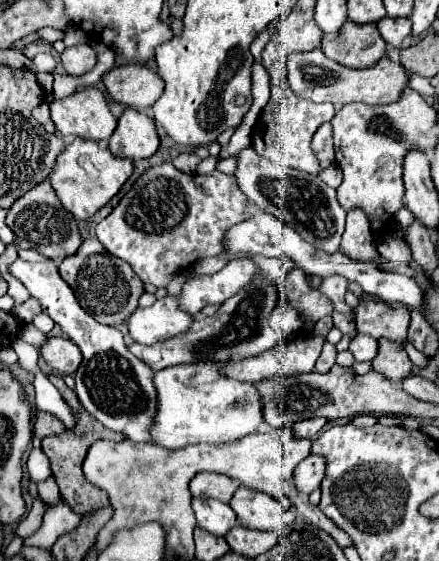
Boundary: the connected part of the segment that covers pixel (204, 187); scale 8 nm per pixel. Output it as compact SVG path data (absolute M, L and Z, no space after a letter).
M163 163L159 167L147 169L131 187L131 191L119 201L119 205L97 225L97 239L103 247L127 261L143 283L155 287L167 287L173 273L179 269L189 269L203 257L219 255L223 251L221 239L235 223L255 215L247 197L241 193L233 175L219 173L217 169L209 175L185 175L173 167L173 163Z

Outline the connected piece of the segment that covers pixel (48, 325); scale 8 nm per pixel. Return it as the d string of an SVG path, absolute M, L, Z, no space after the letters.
M44 312L37 314L32 324L44 334L49 333L54 327L54 321Z

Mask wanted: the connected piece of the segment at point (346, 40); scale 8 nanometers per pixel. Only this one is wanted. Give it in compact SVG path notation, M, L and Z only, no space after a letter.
M347 19L337 33L325 33L321 37L323 53L331 61L351 69L375 65L381 57L385 57L385 47L387 43L375 23L359 25Z

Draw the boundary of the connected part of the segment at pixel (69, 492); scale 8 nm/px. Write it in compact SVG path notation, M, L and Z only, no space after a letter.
M49 375L49 379L51 379L51 383L59 389L59 393L61 393L63 399L65 399L65 403L71 407L77 423L75 423L75 427L65 429L61 435L45 437L45 439L43 439L43 451L45 451L47 457L51 459L51 469L53 469L55 481L57 481L57 485L59 485L61 499L63 499L75 513L83 515L85 511L89 511L89 509L93 509L93 507L101 509L101 507L109 505L107 495L105 495L101 489L95 489L95 485L89 485L87 479L83 477L81 465L83 465L83 461L85 461L85 457L87 457L89 447L93 445L93 441L99 441L99 439L115 439L115 441L121 441L125 435L123 435L123 433L117 433L117 431L111 431L111 429L105 429L101 423L97 423L95 417L91 417L87 411L83 411L83 409L79 407L79 399L75 397L75 391L65 385L63 377L59 377L59 375Z

